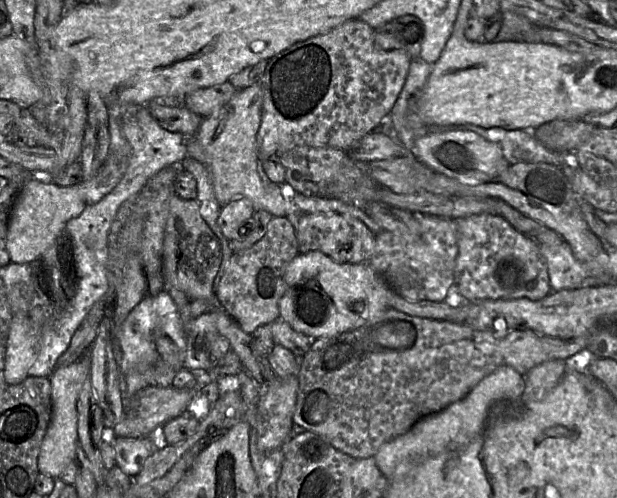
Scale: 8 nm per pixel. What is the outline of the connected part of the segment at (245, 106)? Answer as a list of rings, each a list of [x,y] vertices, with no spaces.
[[[261,82],[239,89],[224,106],[202,118],[195,146],[201,150],[201,164],[211,175],[215,197],[221,207],[233,200],[247,198],[254,210],[264,210],[273,217],[282,217],[287,214],[286,188],[269,181],[257,155],[262,104]]]

